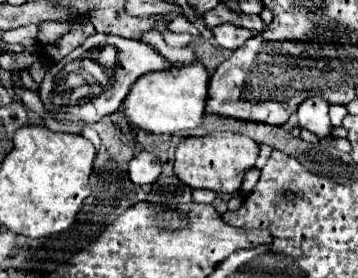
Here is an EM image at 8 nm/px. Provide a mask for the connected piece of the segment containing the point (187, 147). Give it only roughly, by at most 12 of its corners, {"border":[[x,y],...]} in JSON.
{"border":[[218,132],[184,138],[174,174],[190,188],[236,194],[258,144]]}

